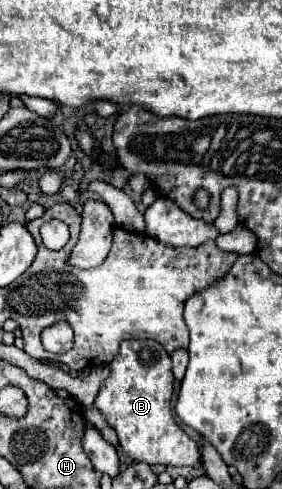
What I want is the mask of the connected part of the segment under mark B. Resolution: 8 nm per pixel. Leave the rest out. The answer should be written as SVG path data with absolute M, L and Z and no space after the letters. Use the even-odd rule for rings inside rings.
M126 339L120 343L120 351L108 369L110 375L102 381L94 405L116 431L124 453L134 461L150 465L162 463L170 467L184 467L200 463L200 449L196 441L178 427L172 415L174 375L170 355L164 347L152 339Z

